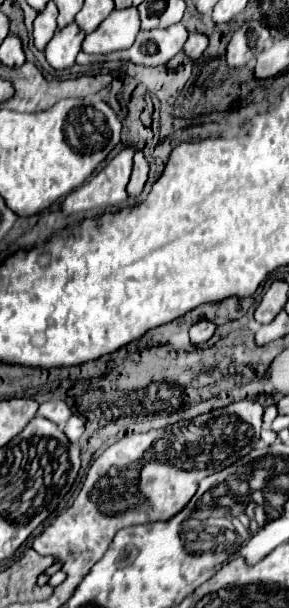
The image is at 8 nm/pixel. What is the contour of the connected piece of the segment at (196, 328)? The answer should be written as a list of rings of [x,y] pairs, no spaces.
[[[199,320],[199,322],[193,324],[191,330],[189,330],[191,342],[193,342],[195,346],[203,346],[203,344],[213,336],[215,328],[217,328],[215,322],[211,322],[211,320]]]

